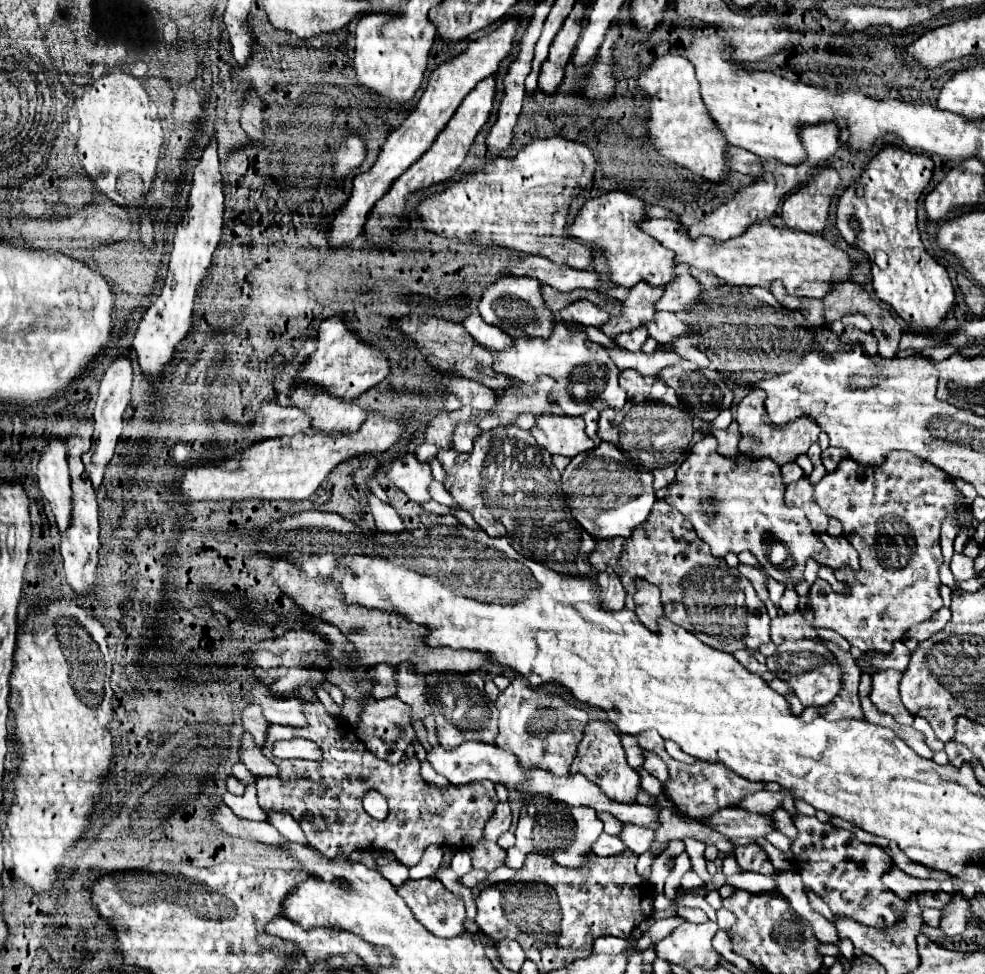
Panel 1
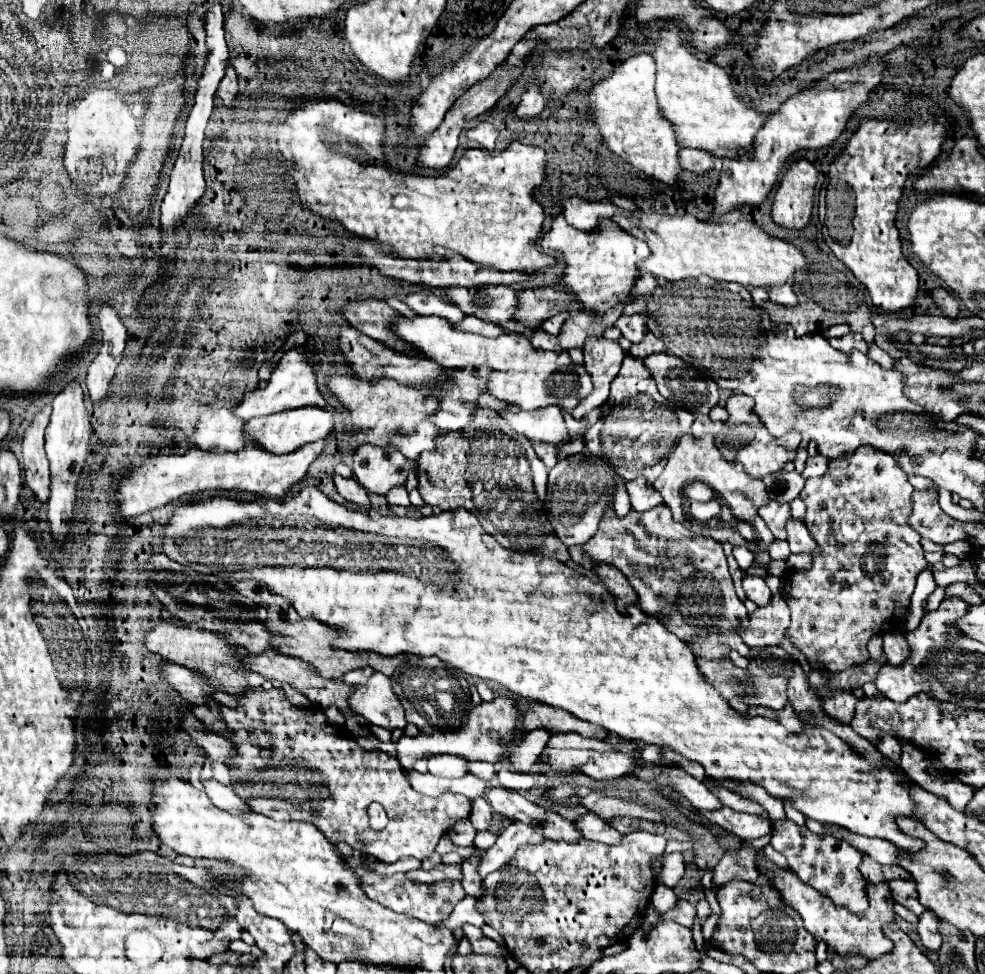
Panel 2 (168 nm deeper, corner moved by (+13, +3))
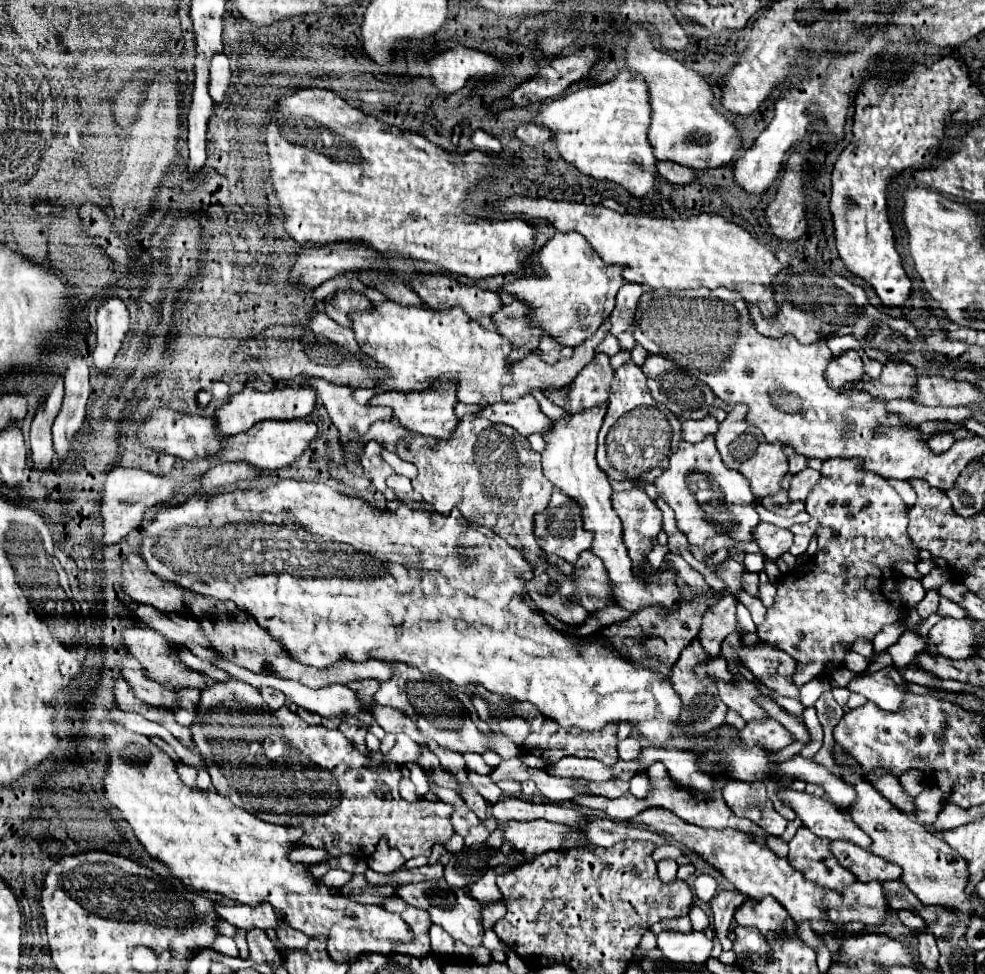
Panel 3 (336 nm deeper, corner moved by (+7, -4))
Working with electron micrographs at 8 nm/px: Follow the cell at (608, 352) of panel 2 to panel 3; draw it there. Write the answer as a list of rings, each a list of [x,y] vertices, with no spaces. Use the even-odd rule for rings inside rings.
[[[596,354],[594,360],[586,364],[586,368],[572,380],[570,392],[566,392],[566,396],[554,388],[546,388],[544,394],[564,410],[580,412],[582,408],[608,402],[612,378],[614,370],[610,368],[610,358],[606,354]]]

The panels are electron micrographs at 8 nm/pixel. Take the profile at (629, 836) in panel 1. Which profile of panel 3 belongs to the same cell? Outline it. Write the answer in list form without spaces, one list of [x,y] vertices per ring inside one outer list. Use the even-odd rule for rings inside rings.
[[[532,820],[502,824],[502,842],[518,852],[542,854],[548,850],[558,850],[562,844],[574,848],[584,842],[584,836],[580,830],[574,830],[566,824]]]

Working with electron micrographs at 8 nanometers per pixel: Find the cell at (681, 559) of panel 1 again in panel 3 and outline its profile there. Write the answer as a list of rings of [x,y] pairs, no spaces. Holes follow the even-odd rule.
[[[642,488],[614,492],[612,506],[622,520],[624,544],[630,558],[634,564],[638,564],[638,568],[642,568],[648,552],[652,550],[652,540],[656,540],[658,532],[662,530],[662,512]]]

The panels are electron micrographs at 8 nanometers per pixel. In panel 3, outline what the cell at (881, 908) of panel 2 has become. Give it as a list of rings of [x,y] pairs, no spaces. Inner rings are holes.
[[[648,808],[634,816],[634,824],[646,824],[650,830],[660,834],[676,836],[676,842],[680,842],[684,848],[688,848],[692,854],[700,856],[704,862],[708,862],[716,872],[720,872],[728,882],[746,898],[760,900],[764,896],[774,896],[792,916],[794,922],[802,920],[860,920],[864,924],[880,924],[886,914],[886,900],[882,884],[878,882],[854,882],[842,890],[842,894],[822,888],[814,882],[808,882],[800,870],[796,870],[788,858],[780,858],[774,850],[770,850],[766,844],[760,844],[752,840],[748,834],[738,830],[708,830],[698,828],[694,824],[688,824],[680,820],[676,814],[666,812],[664,808]]]

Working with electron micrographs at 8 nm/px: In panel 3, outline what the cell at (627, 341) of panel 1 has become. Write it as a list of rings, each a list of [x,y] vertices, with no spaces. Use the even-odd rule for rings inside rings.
[[[611,333],[607,334],[604,340],[596,348],[596,353],[603,352],[607,355],[614,356],[620,351],[618,339]]]

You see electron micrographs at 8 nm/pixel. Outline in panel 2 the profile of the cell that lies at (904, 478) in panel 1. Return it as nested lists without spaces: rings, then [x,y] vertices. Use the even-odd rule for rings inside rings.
[[[862,445],[854,455],[830,461],[828,470],[820,479],[809,478],[806,480],[804,491],[800,493],[802,501],[806,503],[806,519],[804,521],[806,521],[808,529],[814,533],[814,537],[818,539],[818,543],[822,545],[822,553],[814,555],[814,559],[812,559],[814,563],[812,563],[810,571],[792,571],[792,573],[788,573],[786,585],[784,585],[784,599],[788,601],[790,611],[792,611],[792,615],[790,615],[792,623],[790,623],[790,629],[788,629],[788,633],[792,637],[792,643],[806,655],[806,659],[810,663],[818,659],[818,661],[822,661],[824,669],[828,669],[828,671],[846,669],[850,665],[864,663],[864,661],[868,661],[866,645],[868,645],[870,637],[872,635],[886,635],[888,629],[898,625],[900,619],[904,617],[900,613],[906,613],[906,609],[910,605],[910,597],[912,597],[912,591],[914,591],[916,577],[918,577],[920,571],[924,571],[928,567],[928,561],[924,559],[924,547],[920,543],[920,535],[908,523],[908,517],[912,513],[912,493],[914,493],[914,487],[908,483],[908,475],[902,471],[898,461],[890,453],[878,451],[872,445]]]

